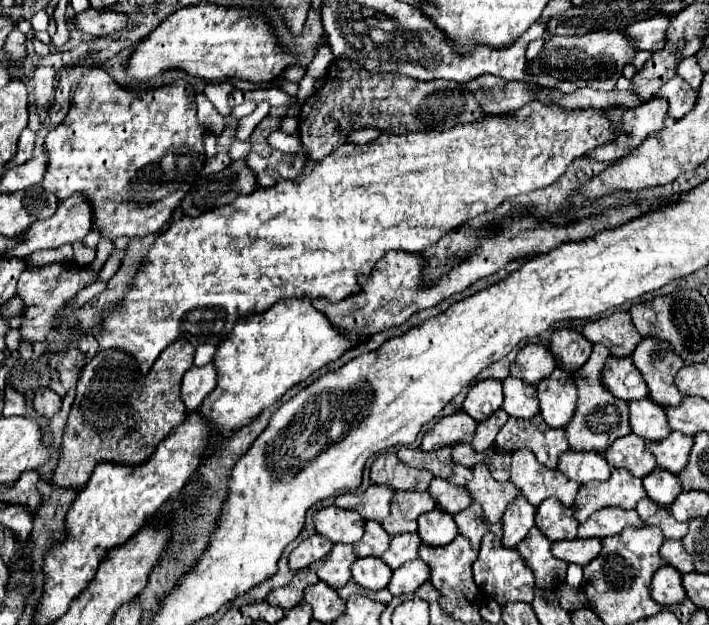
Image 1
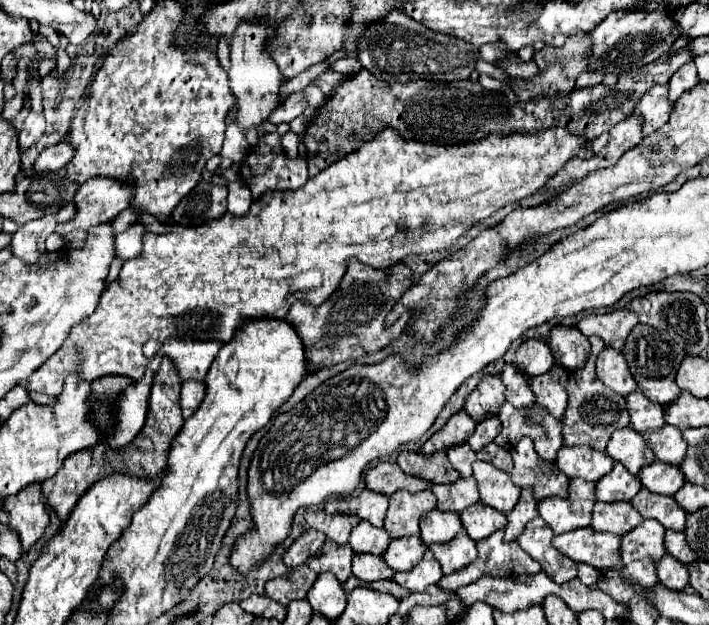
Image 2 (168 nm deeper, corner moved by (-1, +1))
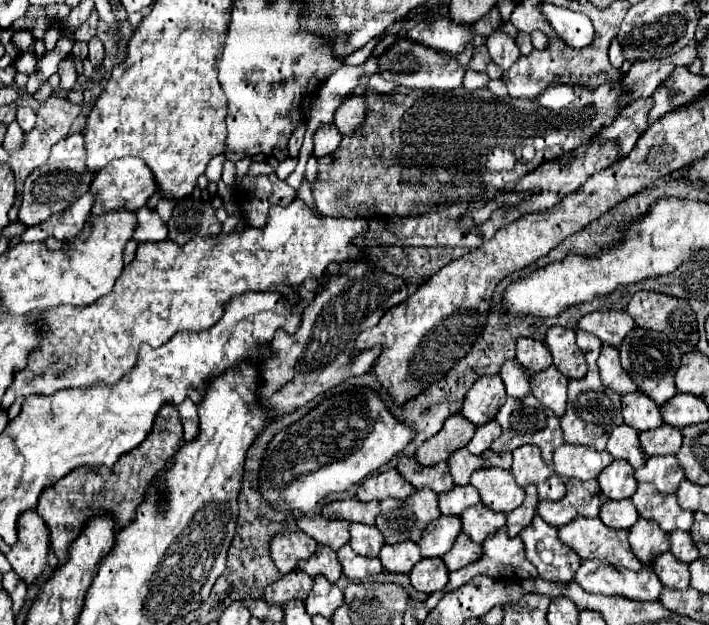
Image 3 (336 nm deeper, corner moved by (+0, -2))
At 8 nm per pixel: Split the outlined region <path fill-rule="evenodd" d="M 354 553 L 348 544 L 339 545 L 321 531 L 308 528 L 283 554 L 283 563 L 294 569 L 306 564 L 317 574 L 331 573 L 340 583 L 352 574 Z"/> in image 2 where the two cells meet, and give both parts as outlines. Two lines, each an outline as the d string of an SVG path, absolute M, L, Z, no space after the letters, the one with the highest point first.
M308 528L283 554L283 563L294 569L306 564L309 557L316 555L328 538L321 531Z
M328 538L319 552L309 557L306 565L317 574L331 573L340 584L352 574L353 556L351 546L339 545L336 541Z

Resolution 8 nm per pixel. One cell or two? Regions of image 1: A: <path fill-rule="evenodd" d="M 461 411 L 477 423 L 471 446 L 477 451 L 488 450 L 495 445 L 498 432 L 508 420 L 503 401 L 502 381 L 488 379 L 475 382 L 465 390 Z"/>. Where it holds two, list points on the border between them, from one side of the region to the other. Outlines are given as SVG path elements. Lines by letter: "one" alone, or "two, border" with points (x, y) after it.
A: two, border (503, 407), (501, 406), (494, 413), (491, 413), (477, 423)

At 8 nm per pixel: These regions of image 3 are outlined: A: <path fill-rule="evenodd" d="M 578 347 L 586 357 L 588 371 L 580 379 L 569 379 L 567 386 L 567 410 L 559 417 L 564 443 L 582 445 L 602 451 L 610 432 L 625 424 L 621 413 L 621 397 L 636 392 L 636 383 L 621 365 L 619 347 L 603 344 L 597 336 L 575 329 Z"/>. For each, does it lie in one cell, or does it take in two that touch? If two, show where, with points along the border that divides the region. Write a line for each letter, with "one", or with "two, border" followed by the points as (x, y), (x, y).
A: two, border (603, 344), (596, 361), (599, 378), (605, 385), (621, 396)

